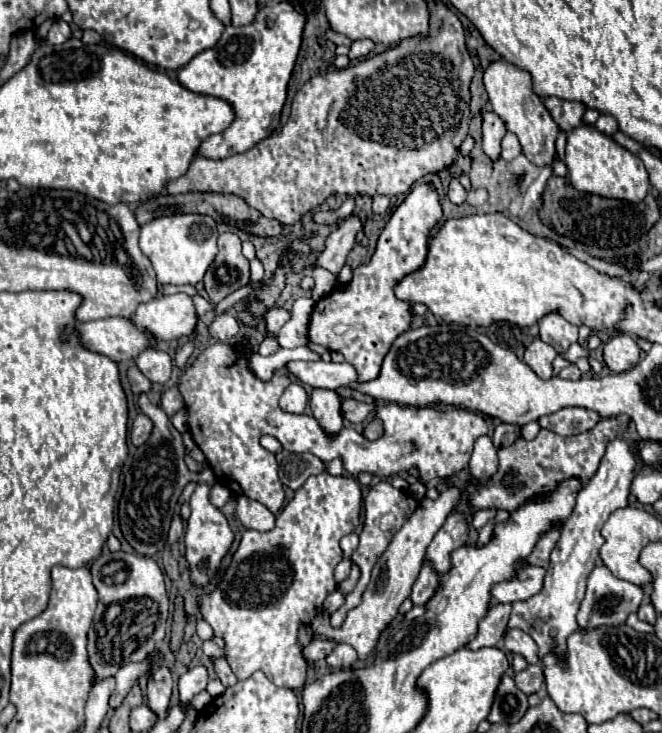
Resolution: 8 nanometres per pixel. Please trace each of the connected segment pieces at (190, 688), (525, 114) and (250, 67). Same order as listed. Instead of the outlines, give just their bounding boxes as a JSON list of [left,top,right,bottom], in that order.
[[178,667,208,703],[484,61,566,175],[178,3,304,159]]

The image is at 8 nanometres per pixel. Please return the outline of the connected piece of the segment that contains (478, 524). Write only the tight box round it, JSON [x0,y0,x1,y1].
[472,509,496,531]

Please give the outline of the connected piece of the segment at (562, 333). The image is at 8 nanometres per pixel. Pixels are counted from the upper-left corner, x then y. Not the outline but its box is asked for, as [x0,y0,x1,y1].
[540,311,578,353]

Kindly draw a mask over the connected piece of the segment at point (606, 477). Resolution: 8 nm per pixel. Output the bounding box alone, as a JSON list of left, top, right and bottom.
[508,437,638,657]

